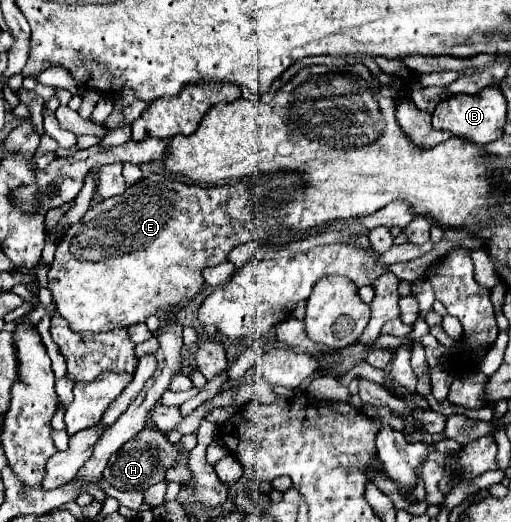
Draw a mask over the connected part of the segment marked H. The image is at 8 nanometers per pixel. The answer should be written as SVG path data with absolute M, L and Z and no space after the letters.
M147 425L141 433L129 439L117 453L113 453L103 471L103 479L119 491L145 491L149 485L157 485L165 481L167 469L175 467L181 459L181 447L171 443L167 435L163 435L153 425Z

